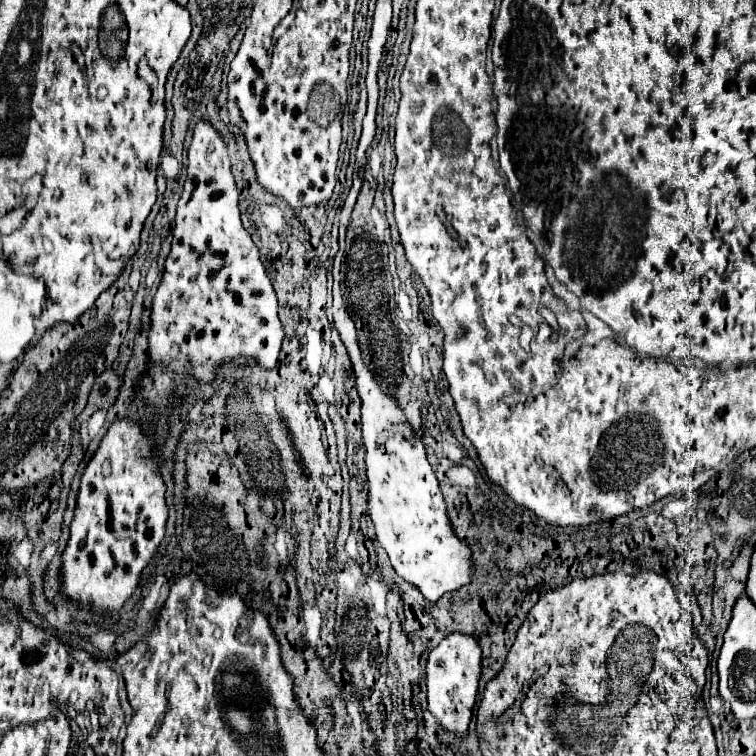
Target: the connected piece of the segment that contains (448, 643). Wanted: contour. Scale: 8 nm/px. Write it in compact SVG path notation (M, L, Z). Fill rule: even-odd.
M452 633L430 651L426 663L428 711L438 719L444 731L466 733L478 693L478 677L480 677L480 647L476 645L474 637Z

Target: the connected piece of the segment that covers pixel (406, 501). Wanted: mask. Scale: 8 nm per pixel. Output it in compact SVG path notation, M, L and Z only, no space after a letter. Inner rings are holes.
M342 325L344 331L340 331L340 341L348 349L348 357L352 361L352 371L356 375L356 389L362 401L360 409L360 427L362 427L362 441L366 449L366 483L368 483L368 515L374 523L376 529L376 539L382 545L382 549L388 553L390 563L394 571L404 577L408 583L416 585L422 595L432 603L436 603L444 593L454 591L462 585L468 583L470 573L472 573L472 563L470 563L470 549L466 547L464 541L460 541L446 517L446 503L438 487L438 479L426 459L424 445L420 443L418 437L414 437L414 431L410 423L406 421L404 413L398 409L398 403L384 391L380 389L380 383L374 379L372 371L364 365L360 357L360 349L356 343L356 331L352 325Z

